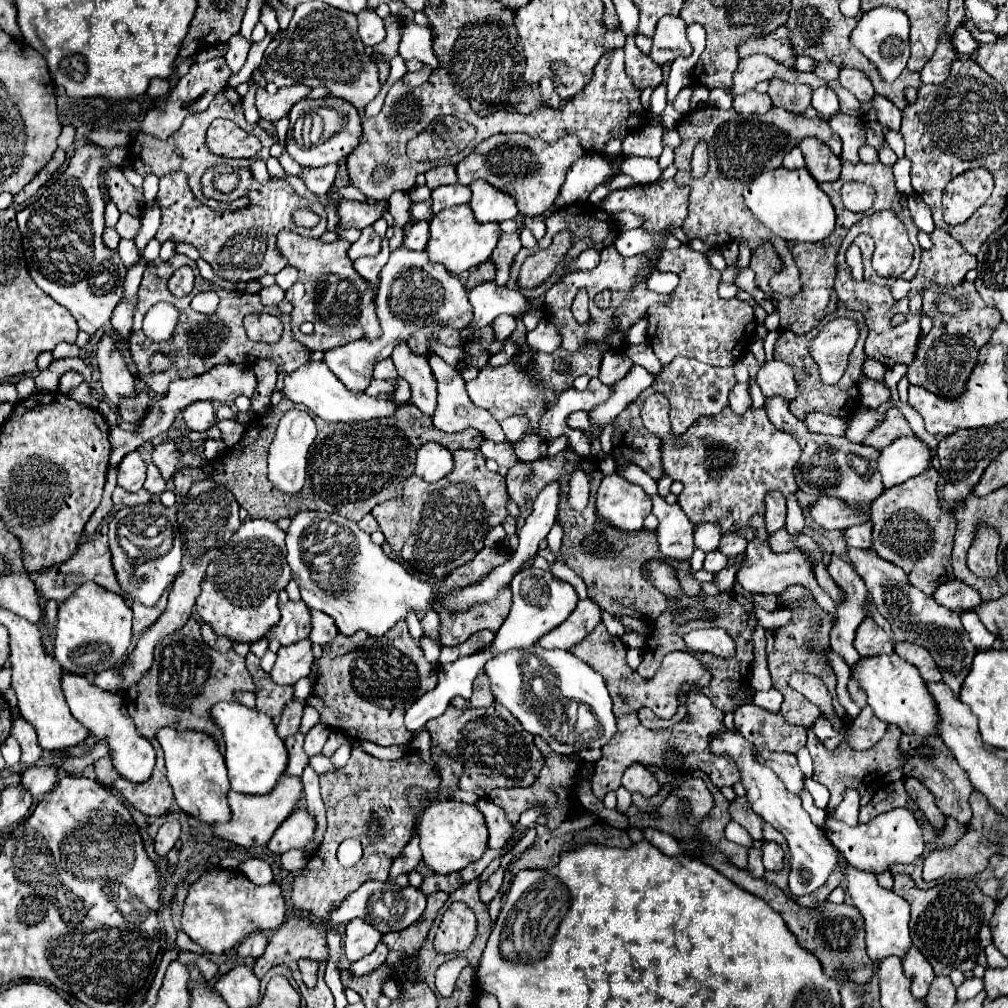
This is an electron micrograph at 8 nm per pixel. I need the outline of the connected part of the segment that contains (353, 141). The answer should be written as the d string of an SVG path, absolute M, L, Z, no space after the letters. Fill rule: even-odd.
M303 99L289 111L289 133L287 133L287 153L303 167L325 167L329 163L343 161L359 143L361 135L361 119L353 105L343 99ZM321 115L337 115L323 119Z

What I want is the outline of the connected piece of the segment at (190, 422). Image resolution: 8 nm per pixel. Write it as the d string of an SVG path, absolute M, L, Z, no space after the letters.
M197 401L197 405L189 405L189 409L183 411L185 425L191 431L205 431L215 425L217 415L211 401Z

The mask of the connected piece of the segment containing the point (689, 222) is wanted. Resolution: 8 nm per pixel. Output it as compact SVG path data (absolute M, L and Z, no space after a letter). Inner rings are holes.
M705 105L705 107L699 107L695 111L689 111L681 117L681 125L677 125L677 133L681 137L681 145L675 149L675 167L677 167L677 175L675 175L675 181L677 185L681 187L689 187L689 215L683 223L683 231L689 239L701 239L707 247L725 247L729 243L745 243L751 251L755 251L757 247L765 245L765 243L771 243L775 253L779 255L779 259L783 261L783 269L777 271L773 277L771 277L771 289L779 295L787 295L787 297L795 297L801 289L801 281L799 281L798 267L791 257L791 253L787 251L786 241L776 237L765 225L761 225L751 213L749 209L743 205L743 189L763 171L767 169L777 169L781 167L781 161L783 161L783 155L789 153L795 145L801 143L801 139L805 137L815 137L815 139L821 139L825 141L825 145L831 147L831 151L835 155L841 155L841 139L837 133L833 133L833 129L819 121L819 119L807 119L803 115L793 115L781 107L771 107L765 115L741 115L733 109L729 111L723 111L723 109L717 109L717 107L711 107L711 105ZM699 141L705 141L707 143L707 149L709 149L709 171L705 177L701 179L693 179L691 177L691 157L693 157L693 149Z

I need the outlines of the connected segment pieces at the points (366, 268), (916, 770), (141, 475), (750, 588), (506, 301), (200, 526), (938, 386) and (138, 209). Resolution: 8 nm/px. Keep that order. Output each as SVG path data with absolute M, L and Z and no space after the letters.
M383 237L379 255L375 255L375 257L361 257L361 259L357 259L357 261L353 263L353 267L357 269L357 273L359 273L363 279L367 279L367 281L377 289L377 285L379 285L379 271L381 271L383 265L387 263L389 253L391 253L391 251L389 251L389 239Z
M935 737L931 741L931 747L935 751L933 759L925 759L925 757L911 757L905 767L903 773L909 777L917 777L933 795L935 795L935 803L941 809L943 815L957 819L959 823L967 825L971 821L971 807L969 807L969 795L973 791L973 787L969 785L969 777L965 777L965 769L961 769L961 765L957 765L957 759L951 755L951 751L945 747L945 743Z
M137 451L127 453L117 467L117 475L119 475L119 487L127 491L139 491L145 481L145 461Z
M758 514L753 515L749 525L757 531L757 539L749 541L747 551L745 551L745 561L743 561L743 565L739 567L739 571L737 571L735 583L741 585L749 595L771 595L771 593L783 591L787 585L795 585L795 583L797 583L797 585L803 585L803 587L807 587L807 589L813 593L817 605L819 605L827 615L831 615L831 625L835 625L835 623L837 623L837 619L835 619L835 617L837 617L837 613L835 613L837 609L835 609L835 605L831 603L829 595L817 585L815 575L813 575L813 571L811 571L811 565L809 565L807 557L805 557L801 551L797 551L797 549L791 551L791 553L781 553L781 555L773 553L767 543L768 533L763 516Z
M483 281L467 291L469 303L473 305L473 327L485 327L493 323L501 313L523 315L531 305L529 301L509 287L499 287L495 281Z
M199 481L191 487L191 491L181 497L181 503L177 505L177 521L179 521L179 531L181 531L181 543L183 543L183 563L181 563L181 573L177 577L177 581L173 583L173 589L169 593L169 603L165 613L159 617L159 621L149 627L141 639L137 641L135 649L131 651L129 659L127 659L127 667L123 671L123 691L127 691L133 683L137 683L141 679L141 675L145 675L145 671L151 667L153 661L153 647L171 631L177 631L179 627L183 627L193 611L195 605L195 597L199 595L201 589L201 581L205 577L205 569L211 563L211 559L217 555L217 545L223 543L225 539L229 539L239 527L241 527L241 519L239 519L239 503L235 501L235 497L231 495L231 491L223 485L217 485L213 481Z
M963 281L957 287L949 289L951 295L969 297L969 303L971 303L969 309L957 317L935 313L933 303L939 293L941 293L939 289L927 289L921 293L923 295L923 313L933 319L933 327L925 337L919 339L919 349L917 349L915 361L907 365L907 379L909 379L909 383L929 389L935 395L941 395L945 399L957 399L965 391L965 385L977 365L979 349L989 341L993 329L1001 323L1001 315L997 313L997 309L983 303L975 285L969 281Z
M109 167L107 169L107 173L103 177L103 185L107 189L107 195L119 207L119 211L127 211L127 213L141 219L141 213L143 213L143 207L145 207L143 191L133 187L125 179L125 175L123 175L123 171L119 167Z

